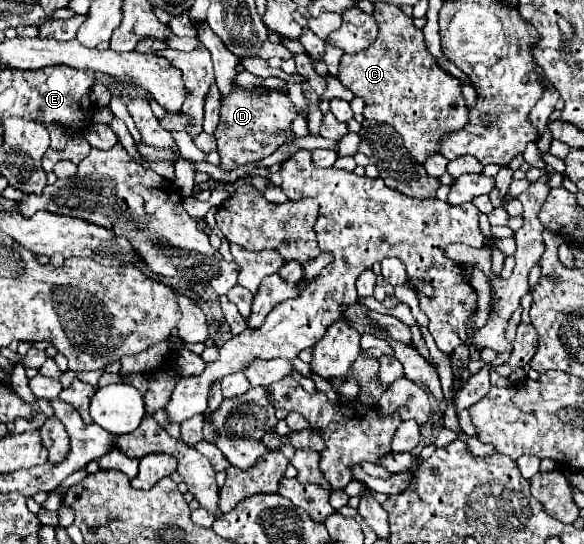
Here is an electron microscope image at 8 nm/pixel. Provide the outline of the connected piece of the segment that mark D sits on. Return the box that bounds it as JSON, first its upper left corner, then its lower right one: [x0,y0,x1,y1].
[216,87,296,171]

